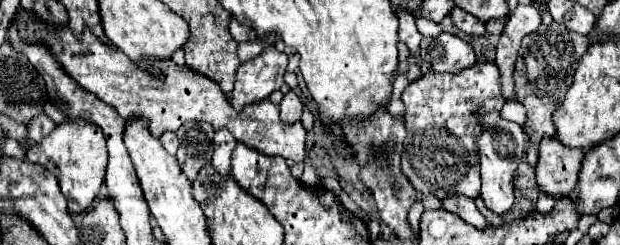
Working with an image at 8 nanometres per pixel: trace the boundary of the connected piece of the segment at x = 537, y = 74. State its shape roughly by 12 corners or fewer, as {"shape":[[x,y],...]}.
{"shape":[[541,24],[525,36],[513,80],[527,108],[535,166],[551,114],[571,86],[587,36]]}

